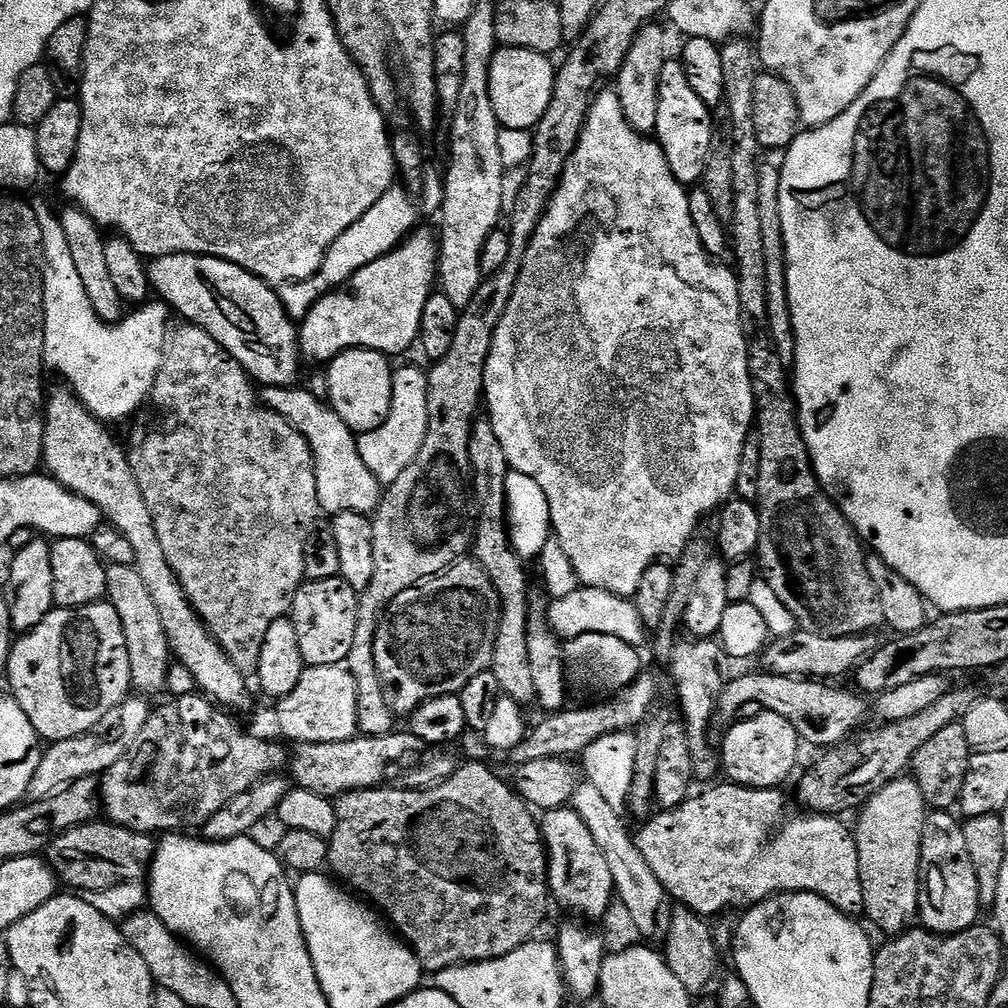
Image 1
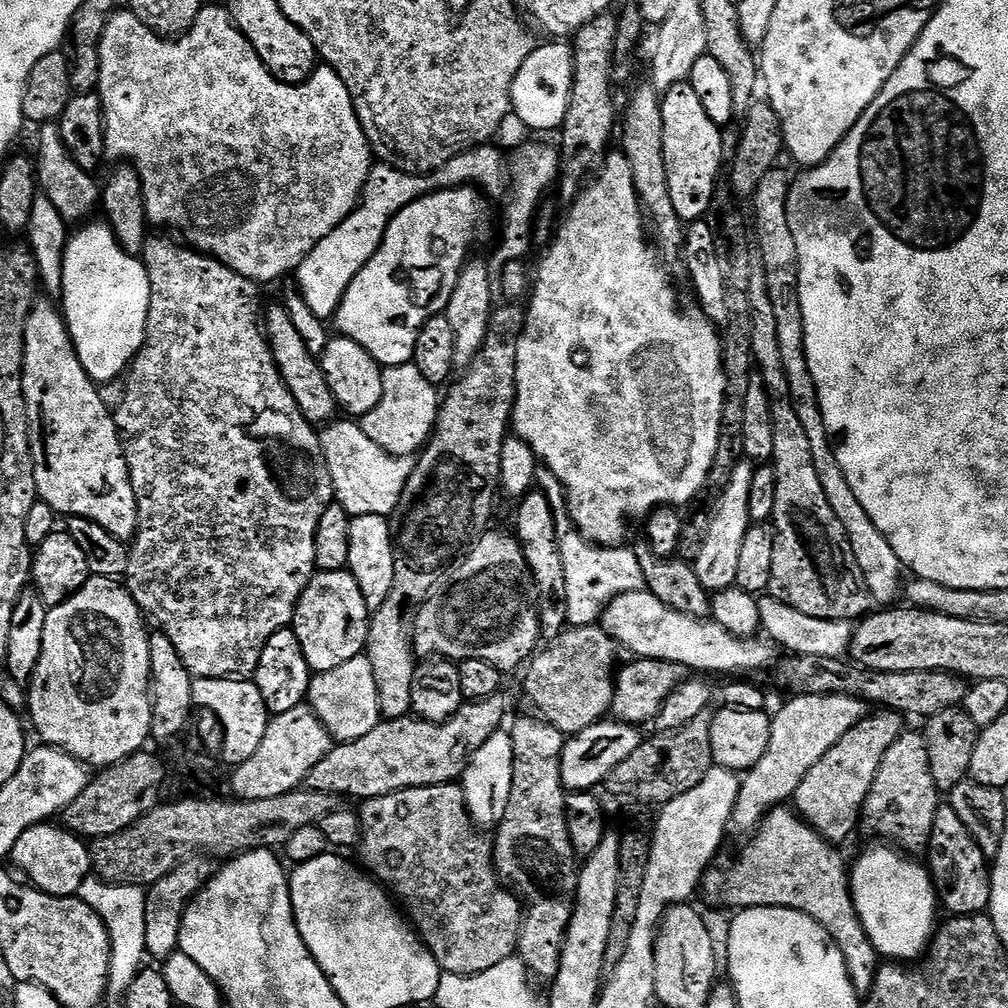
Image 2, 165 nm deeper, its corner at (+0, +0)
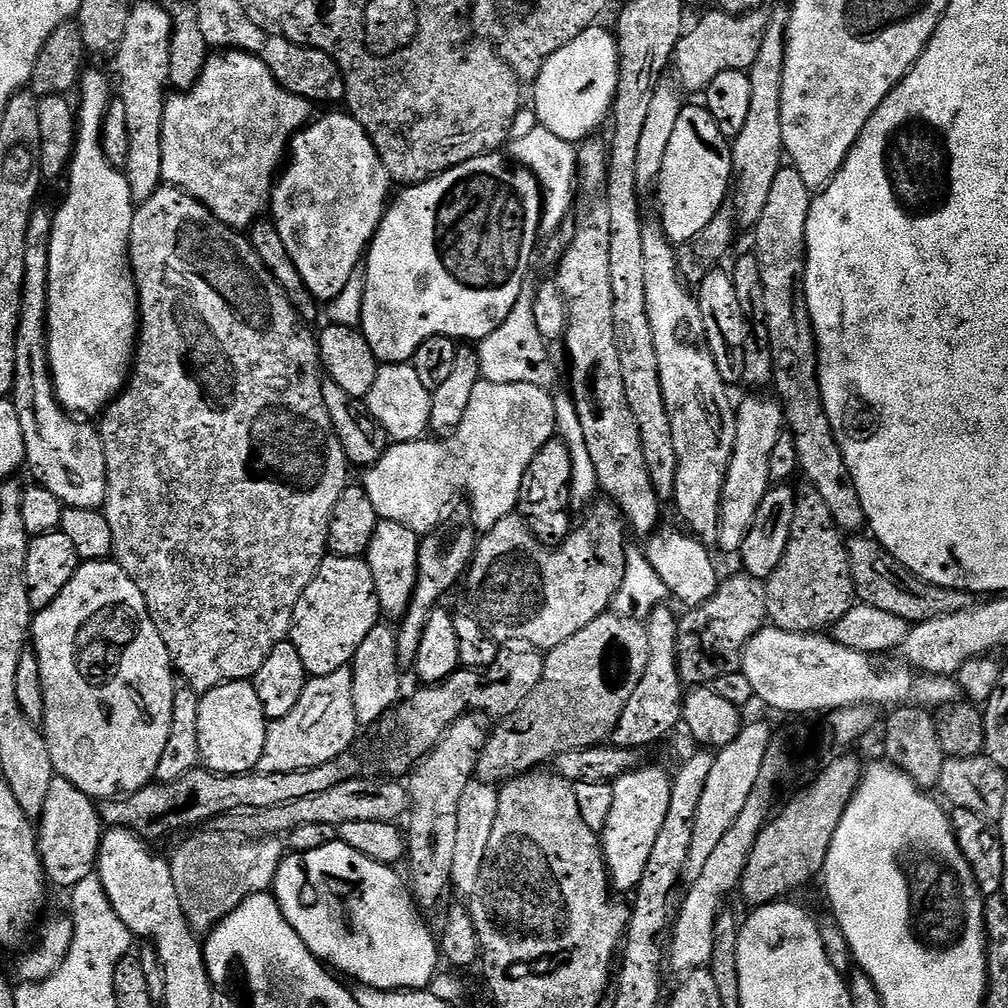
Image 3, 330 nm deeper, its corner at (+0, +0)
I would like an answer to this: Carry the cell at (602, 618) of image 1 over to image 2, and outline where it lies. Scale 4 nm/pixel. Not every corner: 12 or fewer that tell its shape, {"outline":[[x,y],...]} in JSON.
{"outline":[[624,593],[602,627],[633,657],[760,672],[777,649],[654,598]]}

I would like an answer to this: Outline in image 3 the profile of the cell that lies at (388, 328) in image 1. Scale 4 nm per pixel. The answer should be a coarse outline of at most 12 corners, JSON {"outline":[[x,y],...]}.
{"outline":[[504,154],[389,203],[359,331],[377,361],[514,308],[542,191]]}

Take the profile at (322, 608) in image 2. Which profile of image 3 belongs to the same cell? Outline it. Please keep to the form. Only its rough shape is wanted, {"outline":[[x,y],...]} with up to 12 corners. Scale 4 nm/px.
{"outline":[[328,554],[294,606],[309,677],[351,665],[380,619],[367,559]]}

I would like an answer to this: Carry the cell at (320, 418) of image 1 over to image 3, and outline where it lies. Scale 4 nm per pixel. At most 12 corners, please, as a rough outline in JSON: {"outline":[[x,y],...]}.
{"outline":[[480,379],[452,435],[389,443],[363,469],[380,520],[441,527],[468,496],[517,511],[556,435],[549,391]]}

